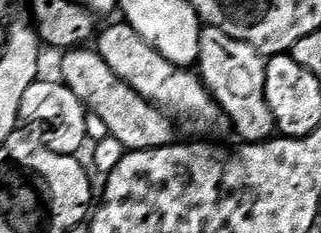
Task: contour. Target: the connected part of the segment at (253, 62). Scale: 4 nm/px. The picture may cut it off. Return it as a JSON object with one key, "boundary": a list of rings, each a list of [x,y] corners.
{"boundary":[[[201,28],[198,76],[219,105],[221,114],[232,120],[241,142],[263,143],[276,133],[274,115],[266,103],[266,58],[250,43],[234,39],[226,31]]]}

